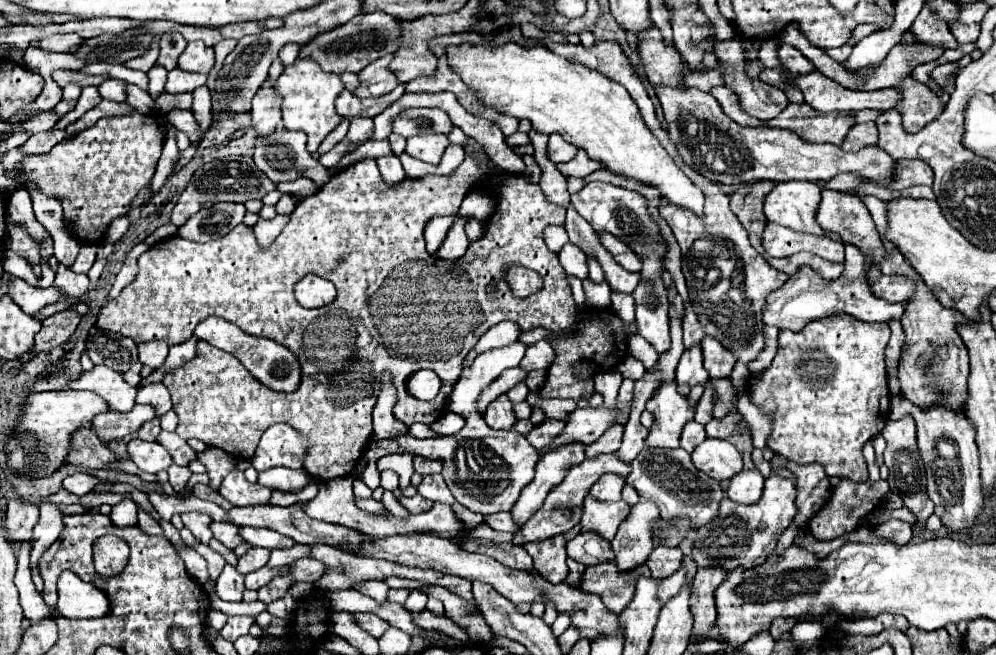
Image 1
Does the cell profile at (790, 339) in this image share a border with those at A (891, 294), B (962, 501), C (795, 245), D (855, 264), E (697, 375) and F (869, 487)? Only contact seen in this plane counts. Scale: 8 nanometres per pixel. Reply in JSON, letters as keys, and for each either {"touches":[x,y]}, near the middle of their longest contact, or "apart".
{"A":"apart","B":{"touches":[888,408]},"C":"apart","D":{"touches":[832,315]},"E":"apart","F":{"touches":[854,481]}}

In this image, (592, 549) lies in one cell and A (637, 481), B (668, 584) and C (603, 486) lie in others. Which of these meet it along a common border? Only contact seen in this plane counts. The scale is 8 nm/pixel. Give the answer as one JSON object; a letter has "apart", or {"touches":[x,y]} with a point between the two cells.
{"A":"apart","B":"apart","C":"apart"}

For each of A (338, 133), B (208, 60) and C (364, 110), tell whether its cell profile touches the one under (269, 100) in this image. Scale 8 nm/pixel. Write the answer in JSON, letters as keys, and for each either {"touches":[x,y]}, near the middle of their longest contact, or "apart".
{"A":"apart","B":"apart","C":"apart"}

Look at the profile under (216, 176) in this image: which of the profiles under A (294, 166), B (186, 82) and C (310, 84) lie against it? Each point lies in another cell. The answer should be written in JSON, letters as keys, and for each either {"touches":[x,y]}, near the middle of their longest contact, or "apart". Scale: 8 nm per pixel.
{"A":{"touches":[262,171]},"B":"apart","C":"apart"}

